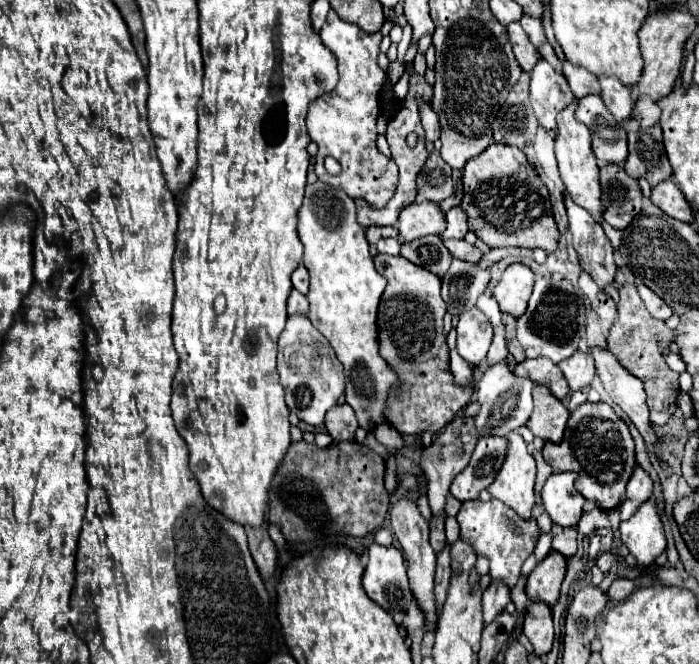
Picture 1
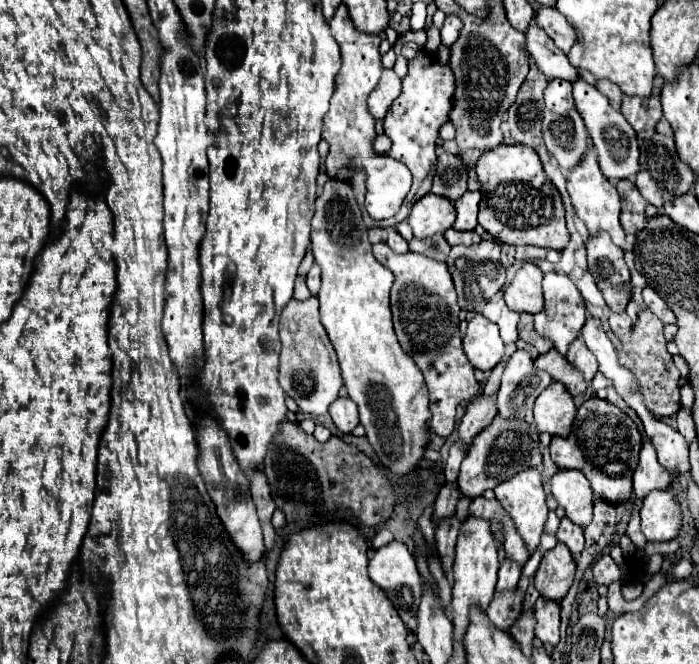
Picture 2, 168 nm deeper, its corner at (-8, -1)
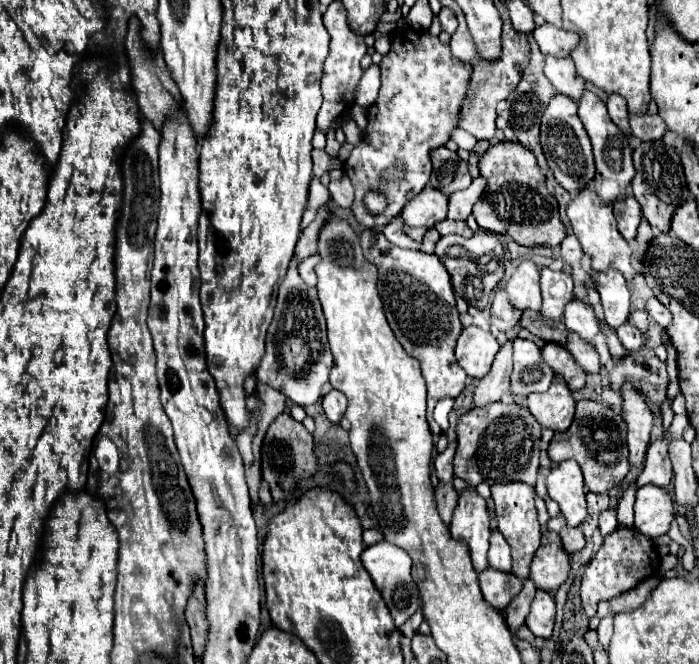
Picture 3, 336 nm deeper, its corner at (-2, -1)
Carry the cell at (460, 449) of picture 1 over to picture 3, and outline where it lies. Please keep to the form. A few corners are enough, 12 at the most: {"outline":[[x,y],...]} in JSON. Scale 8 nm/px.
{"outline":[[512,340],[476,386],[474,404],[500,400],[510,390]]}

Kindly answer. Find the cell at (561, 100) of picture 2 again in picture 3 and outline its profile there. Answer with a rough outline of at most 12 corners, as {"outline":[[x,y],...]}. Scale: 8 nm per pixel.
{"outline":[[554,96],[540,140],[554,178],[572,196],[594,180],[576,102]]}

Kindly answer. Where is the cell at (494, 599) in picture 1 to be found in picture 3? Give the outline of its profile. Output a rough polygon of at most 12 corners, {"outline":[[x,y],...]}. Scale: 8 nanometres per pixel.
{"outline":[[494,530],[490,536],[488,564],[510,572],[512,556],[504,536]]}

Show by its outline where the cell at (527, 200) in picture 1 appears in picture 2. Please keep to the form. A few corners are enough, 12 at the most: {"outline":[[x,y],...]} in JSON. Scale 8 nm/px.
{"outline":[[532,148],[478,158],[478,224],[494,240],[566,248],[560,192]]}

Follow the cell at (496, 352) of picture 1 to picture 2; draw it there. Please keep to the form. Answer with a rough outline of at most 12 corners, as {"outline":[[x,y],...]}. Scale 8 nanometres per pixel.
{"outline":[[504,308],[498,326],[506,346],[518,340],[520,314]]}

